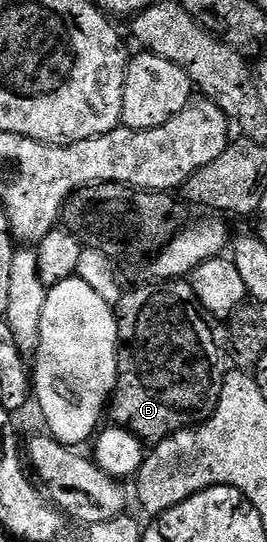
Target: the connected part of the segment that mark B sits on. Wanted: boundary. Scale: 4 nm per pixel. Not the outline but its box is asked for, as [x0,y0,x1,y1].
[108,281,228,445]

